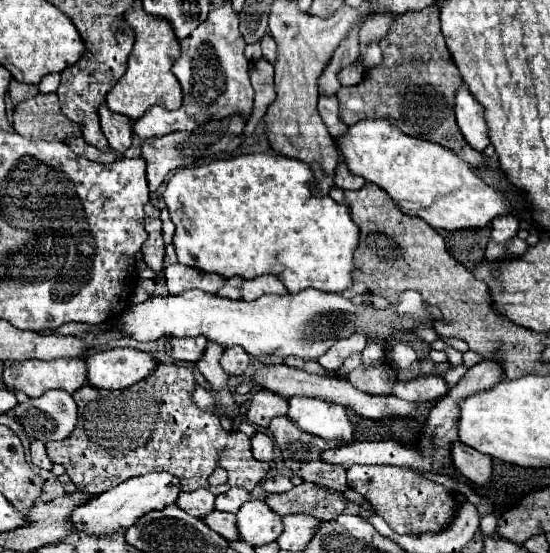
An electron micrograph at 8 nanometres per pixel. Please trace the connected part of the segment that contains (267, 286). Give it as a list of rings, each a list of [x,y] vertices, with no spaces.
[[[262,275],[250,281],[244,281],[242,285],[242,301],[254,301],[262,295],[286,295],[286,287],[282,281],[274,275]]]

